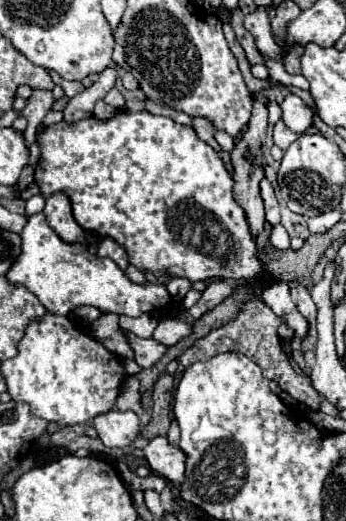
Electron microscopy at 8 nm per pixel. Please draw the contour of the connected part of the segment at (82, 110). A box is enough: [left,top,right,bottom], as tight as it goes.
[63,65,117,123]

